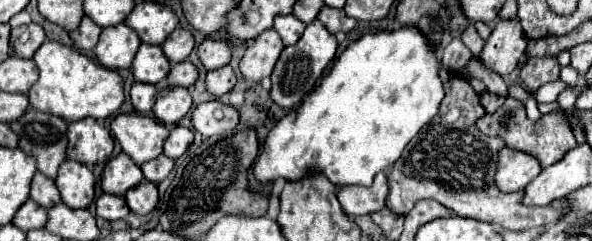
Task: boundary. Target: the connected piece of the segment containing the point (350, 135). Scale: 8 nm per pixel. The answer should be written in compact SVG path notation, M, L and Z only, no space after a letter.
M414 25L394 31L376 31L350 43L326 73L320 85L308 93L296 111L282 117L264 141L254 173L260 181L278 177L296 181L306 173L324 173L334 185L372 185L378 171L386 171L404 151L406 143L438 115L444 87L438 75L440 63L434 45Z

